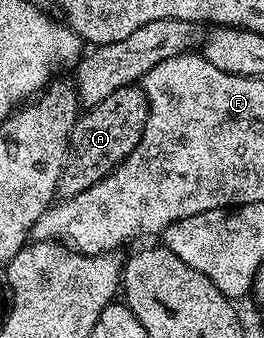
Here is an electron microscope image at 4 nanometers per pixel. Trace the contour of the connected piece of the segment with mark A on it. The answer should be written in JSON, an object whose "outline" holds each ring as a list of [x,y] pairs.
{"outline":[[[139,86],[113,90],[109,98],[105,98],[97,106],[86,109],[76,120],[71,131],[65,166],[59,179],[58,195],[68,200],[105,179],[139,145],[145,121],[147,121],[147,95]]]}

